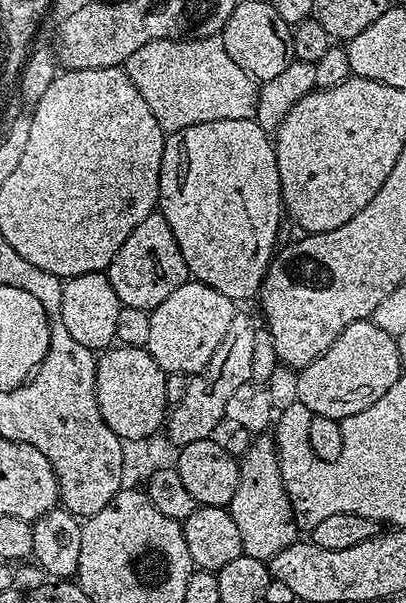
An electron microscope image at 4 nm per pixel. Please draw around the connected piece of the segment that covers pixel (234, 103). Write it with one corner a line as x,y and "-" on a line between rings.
180,38
177,40
153,40
148,44
141,46
139,50
133,50
133,54
127,59
125,71
129,79
133,82
133,86
137,86
137,90
141,94
141,98
145,98
145,102
149,106
149,110
153,114
153,118
157,118
157,122
163,127
164,133
179,132
185,126
193,126
201,122
213,122
214,120
224,120
225,118
237,118
238,120
250,120
256,115
256,81
248,75
245,70
241,70
241,66
237,66
237,62
233,62
233,58
229,58
229,54
223,48
222,39
215,40
195,40
199,38

